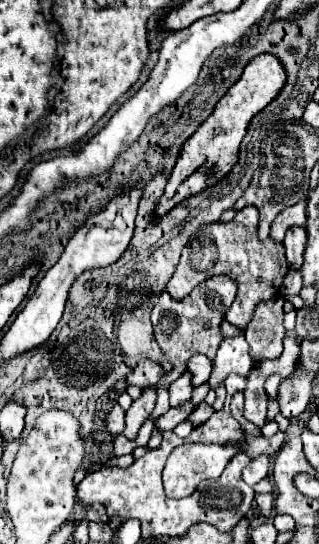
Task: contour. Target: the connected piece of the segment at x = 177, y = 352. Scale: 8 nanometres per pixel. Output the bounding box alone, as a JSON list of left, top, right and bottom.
[151,276,237,376]

